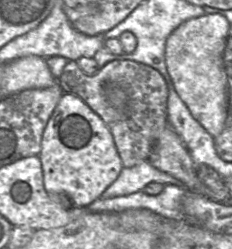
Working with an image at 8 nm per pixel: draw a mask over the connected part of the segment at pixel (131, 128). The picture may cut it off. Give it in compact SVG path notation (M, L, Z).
M70 60L58 79L64 93L81 98L109 128L123 167L147 161L162 131L168 125L168 87L156 69L132 60L115 60L89 76Z

